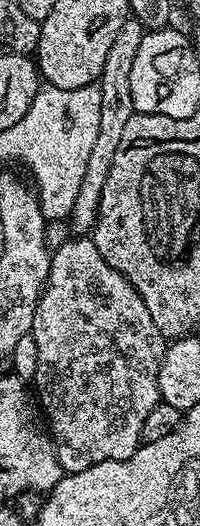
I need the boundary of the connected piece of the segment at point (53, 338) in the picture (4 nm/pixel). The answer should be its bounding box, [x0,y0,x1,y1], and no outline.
[31,236,165,474]

